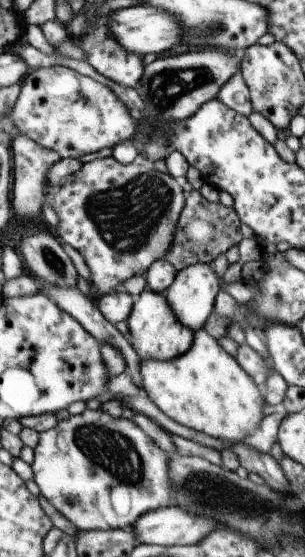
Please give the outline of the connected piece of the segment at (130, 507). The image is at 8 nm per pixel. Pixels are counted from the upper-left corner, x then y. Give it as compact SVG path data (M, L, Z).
M100 408L86 409L80 415L71 415L58 421L56 427L39 434L32 461L33 480L40 493L72 525L81 531L108 531L130 529L144 511L168 507L174 499L168 477L168 455L132 420L112 417Z

